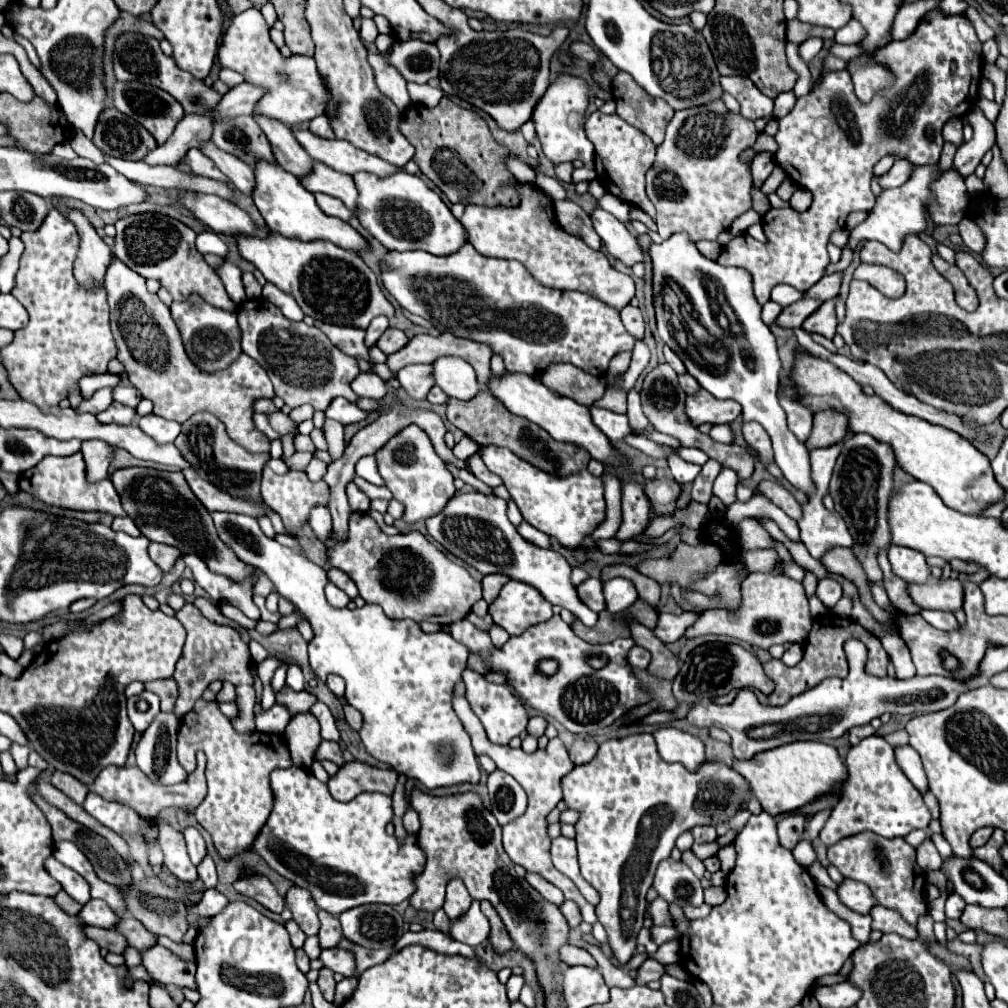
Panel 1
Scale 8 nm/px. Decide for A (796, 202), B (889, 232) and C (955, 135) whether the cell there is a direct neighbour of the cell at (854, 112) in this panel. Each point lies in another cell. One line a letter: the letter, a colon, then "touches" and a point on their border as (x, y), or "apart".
A: touches (811, 202)
B: touches (928, 164)
C: touches (945, 124)

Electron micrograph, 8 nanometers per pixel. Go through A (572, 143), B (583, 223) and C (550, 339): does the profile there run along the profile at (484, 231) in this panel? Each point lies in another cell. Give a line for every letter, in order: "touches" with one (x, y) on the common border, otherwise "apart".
A: apart
B: touches (570, 233)
C: touches (541, 279)

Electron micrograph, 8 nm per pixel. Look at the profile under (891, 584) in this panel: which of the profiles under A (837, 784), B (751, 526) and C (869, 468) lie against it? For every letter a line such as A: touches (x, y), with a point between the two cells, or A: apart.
A: apart
B: apart
C: touches (879, 564)

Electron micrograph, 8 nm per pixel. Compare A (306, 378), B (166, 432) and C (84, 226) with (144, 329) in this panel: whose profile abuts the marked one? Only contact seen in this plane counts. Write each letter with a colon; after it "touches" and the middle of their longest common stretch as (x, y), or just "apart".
A: touches (263, 369)
B: touches (167, 418)
C: touches (106, 271)

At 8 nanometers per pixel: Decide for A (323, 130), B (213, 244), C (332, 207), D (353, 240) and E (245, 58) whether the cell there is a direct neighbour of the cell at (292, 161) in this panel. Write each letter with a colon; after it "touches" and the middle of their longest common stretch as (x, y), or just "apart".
A: apart
B: apart
C: apart
D: touches (286, 170)
E: touches (273, 119)

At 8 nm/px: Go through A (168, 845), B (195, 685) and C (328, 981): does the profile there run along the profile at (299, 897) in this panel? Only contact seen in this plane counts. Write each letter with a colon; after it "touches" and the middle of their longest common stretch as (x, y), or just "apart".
A: apart
B: apart
C: apart

